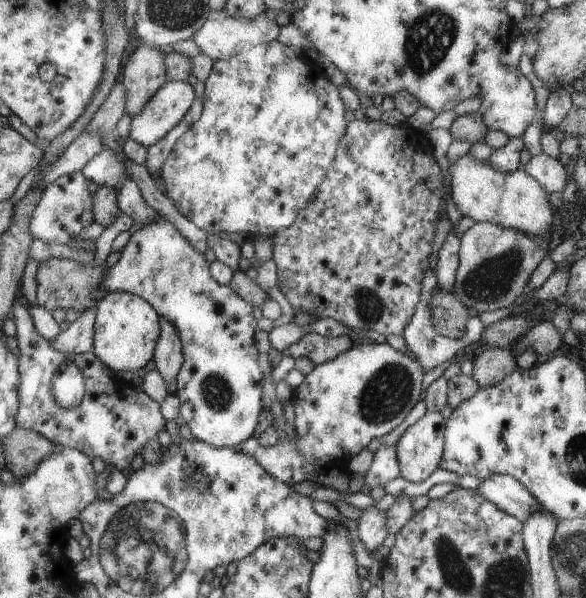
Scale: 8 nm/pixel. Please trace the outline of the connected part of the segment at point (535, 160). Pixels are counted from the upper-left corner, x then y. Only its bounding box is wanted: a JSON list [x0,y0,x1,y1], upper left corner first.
[525,153,569,194]

